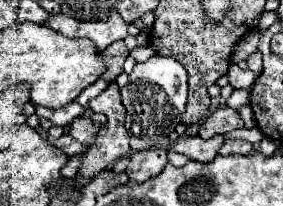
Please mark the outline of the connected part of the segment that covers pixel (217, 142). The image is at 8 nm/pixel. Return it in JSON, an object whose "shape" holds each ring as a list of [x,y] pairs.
{"shape":[[[189,136],[189,138],[179,138],[175,144],[169,144],[165,150],[175,150],[197,162],[209,162],[217,156],[223,142],[225,142],[223,136],[213,136],[209,140],[203,140],[199,136],[193,136],[193,138]]]}

